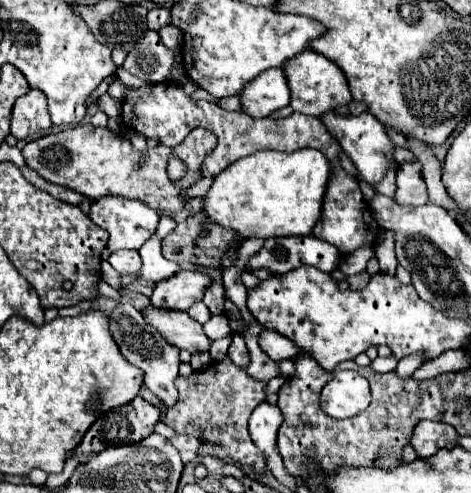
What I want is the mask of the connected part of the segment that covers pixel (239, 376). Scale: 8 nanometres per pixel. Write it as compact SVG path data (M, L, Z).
M225 357L223 361L213 361L213 365L203 371L193 371L189 377L177 377L179 399L173 407L167 409L163 423L177 433L223 447L231 461L249 465L255 469L255 473L265 475L267 459L253 443L247 429L251 411L265 401L265 387L265 381L249 377L247 371L237 367L229 357Z

